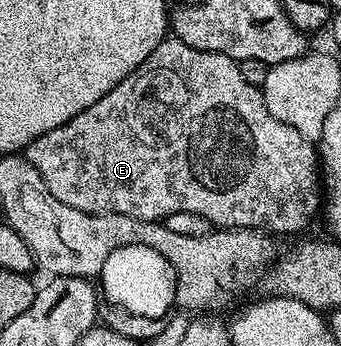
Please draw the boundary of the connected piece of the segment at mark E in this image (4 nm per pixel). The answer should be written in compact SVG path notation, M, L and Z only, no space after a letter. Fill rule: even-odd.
M177 39L162 41L104 99L96 99L88 111L80 111L68 123L40 135L24 150L24 155L40 171L48 191L60 199L60 203L68 203L68 207L76 207L85 213L119 213L135 217L141 221L165 222L168 215L176 215L176 211L188 211L192 215L200 215L208 219L208 223L218 231L228 229L257 229L270 235L278 233L298 233L310 225L310 220L320 213L320 153L315 142L310 141L300 131L288 127L288 123L280 123L272 111L264 103L261 88L252 83L247 83L244 75L240 75L238 62L233 61L228 55L200 51L196 47L188 47L188 43Z

